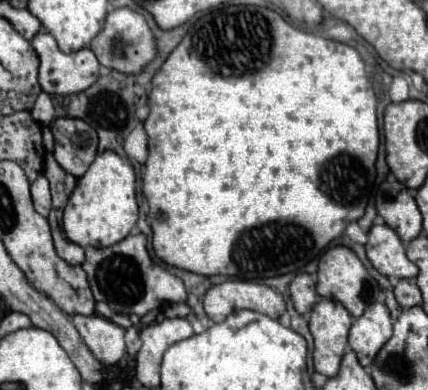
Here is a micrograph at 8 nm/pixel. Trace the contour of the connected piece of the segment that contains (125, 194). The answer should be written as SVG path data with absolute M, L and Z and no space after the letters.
M103 151L95 157L87 173L79 177L63 213L63 229L67 239L81 247L111 247L131 233L137 217L139 207L135 199L133 165L115 151Z

